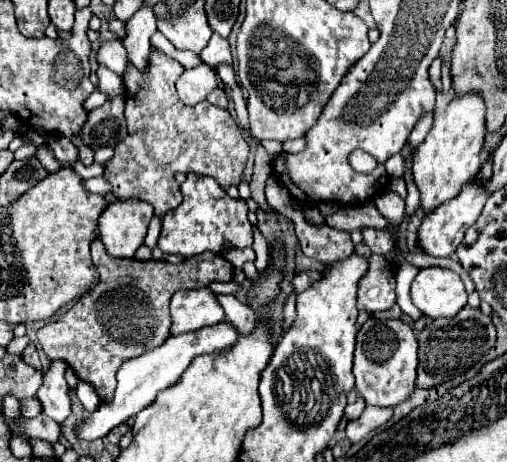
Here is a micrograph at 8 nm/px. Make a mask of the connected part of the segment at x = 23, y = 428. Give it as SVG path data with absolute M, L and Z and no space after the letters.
M35 416L35 418L19 418L17 432L27 438L41 438L47 442L59 440L59 424L49 420L47 416Z

